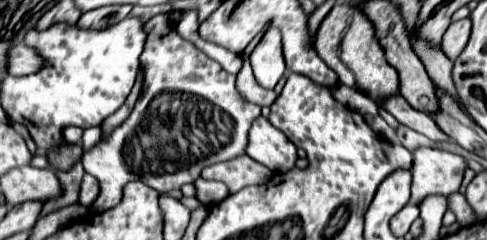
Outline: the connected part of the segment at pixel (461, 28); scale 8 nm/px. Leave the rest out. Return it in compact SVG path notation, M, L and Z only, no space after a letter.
M469 18L453 22L447 28L447 34L443 36L443 42L441 42L441 48L447 54L447 58L455 60L463 52L463 46L467 46L469 36L471 36L471 20Z

